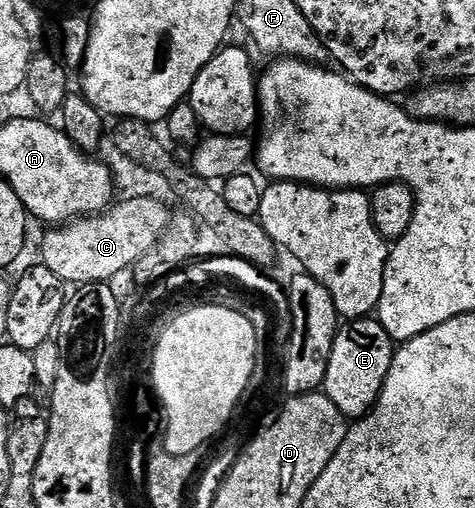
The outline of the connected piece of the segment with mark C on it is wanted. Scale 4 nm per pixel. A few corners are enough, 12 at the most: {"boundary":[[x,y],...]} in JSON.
{"boundary":[[128,198],[50,229],[42,265],[108,283],[160,243],[162,200]]}

